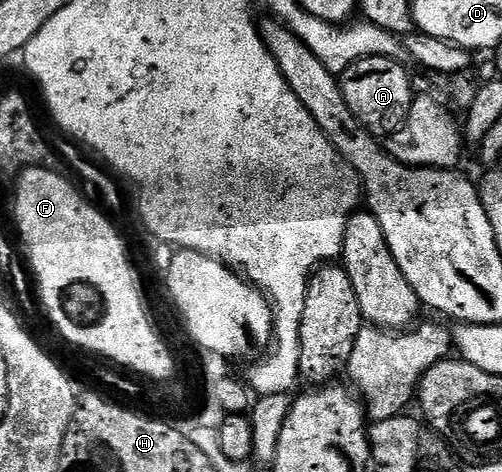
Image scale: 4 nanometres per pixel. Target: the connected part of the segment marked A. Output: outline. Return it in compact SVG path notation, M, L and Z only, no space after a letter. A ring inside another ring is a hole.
M389 58L359 59L339 76L343 100L362 126L374 136L397 133L409 116L415 97L413 82L400 61Z

